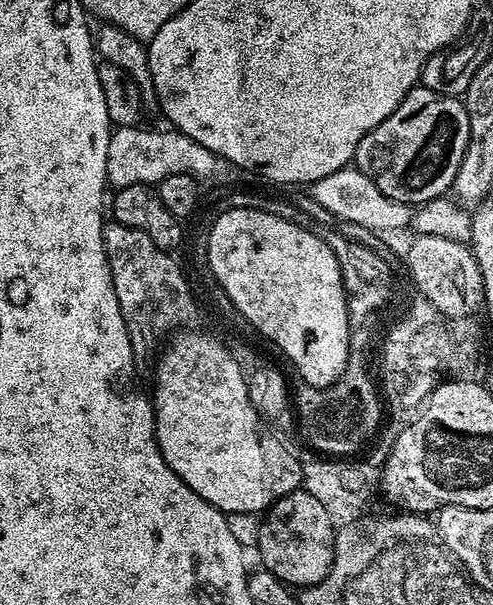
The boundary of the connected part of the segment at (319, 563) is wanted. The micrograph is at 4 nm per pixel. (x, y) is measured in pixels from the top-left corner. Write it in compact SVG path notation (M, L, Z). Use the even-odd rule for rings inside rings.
M303 488L291 490L286 496L276 499L268 507L260 524L260 535L256 541L263 569L269 570L272 575L292 588L313 586L327 576L332 567L332 557L336 547L336 535L331 524L327 508L319 503L314 496Z

